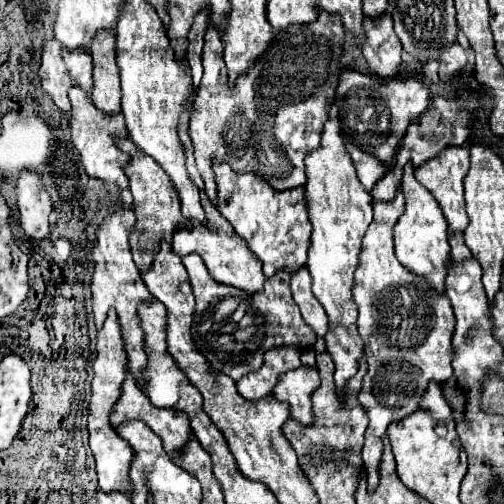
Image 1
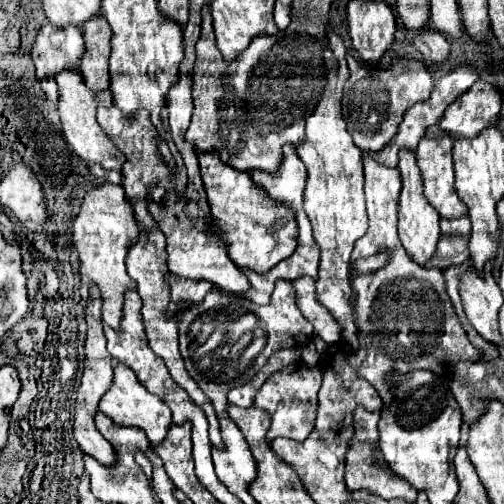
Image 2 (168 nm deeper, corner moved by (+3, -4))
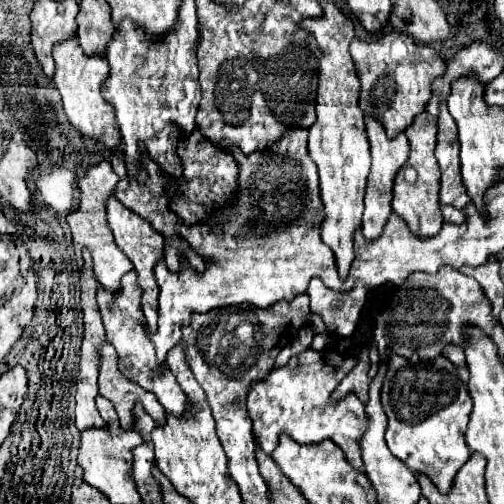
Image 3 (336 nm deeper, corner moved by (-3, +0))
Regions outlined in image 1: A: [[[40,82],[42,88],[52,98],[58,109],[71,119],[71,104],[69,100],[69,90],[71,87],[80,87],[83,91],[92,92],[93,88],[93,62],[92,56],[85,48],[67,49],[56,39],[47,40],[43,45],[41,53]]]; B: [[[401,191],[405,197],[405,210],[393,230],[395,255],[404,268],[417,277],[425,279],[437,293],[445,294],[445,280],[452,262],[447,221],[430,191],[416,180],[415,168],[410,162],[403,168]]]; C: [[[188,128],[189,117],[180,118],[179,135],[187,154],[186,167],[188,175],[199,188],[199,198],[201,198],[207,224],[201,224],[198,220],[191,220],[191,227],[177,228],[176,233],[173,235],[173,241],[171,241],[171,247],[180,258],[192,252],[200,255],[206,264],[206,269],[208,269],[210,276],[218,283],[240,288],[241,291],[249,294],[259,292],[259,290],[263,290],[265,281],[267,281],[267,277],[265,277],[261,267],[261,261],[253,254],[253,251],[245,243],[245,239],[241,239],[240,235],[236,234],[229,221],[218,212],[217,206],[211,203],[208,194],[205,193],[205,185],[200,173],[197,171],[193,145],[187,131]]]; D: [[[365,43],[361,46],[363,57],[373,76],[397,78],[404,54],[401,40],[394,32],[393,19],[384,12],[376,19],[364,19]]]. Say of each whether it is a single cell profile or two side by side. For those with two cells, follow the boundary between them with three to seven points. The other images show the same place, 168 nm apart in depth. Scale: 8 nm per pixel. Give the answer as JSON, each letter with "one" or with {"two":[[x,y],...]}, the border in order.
{"A":"one","B":"one","C":"one","D":"one"}

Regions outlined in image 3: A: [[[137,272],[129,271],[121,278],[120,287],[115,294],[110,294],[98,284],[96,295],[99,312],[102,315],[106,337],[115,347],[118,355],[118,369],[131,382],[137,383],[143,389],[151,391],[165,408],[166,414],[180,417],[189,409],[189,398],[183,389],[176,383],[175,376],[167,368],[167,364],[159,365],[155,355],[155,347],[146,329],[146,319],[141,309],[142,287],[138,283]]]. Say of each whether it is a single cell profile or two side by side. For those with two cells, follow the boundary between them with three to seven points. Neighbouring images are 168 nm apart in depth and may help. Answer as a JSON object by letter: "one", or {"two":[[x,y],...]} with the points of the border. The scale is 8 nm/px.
{"A":"one"}

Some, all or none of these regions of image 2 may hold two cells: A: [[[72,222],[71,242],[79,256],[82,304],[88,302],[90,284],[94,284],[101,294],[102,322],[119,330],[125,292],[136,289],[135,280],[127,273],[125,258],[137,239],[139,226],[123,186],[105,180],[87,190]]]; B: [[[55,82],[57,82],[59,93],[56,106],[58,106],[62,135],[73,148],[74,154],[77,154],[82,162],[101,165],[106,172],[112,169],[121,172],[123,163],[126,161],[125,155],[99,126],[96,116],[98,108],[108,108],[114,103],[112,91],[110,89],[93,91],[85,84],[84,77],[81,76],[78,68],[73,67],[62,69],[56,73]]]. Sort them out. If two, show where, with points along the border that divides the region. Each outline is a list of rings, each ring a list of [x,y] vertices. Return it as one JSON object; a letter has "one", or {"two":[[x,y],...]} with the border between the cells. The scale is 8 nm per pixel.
{"A":"one","B":"one"}

